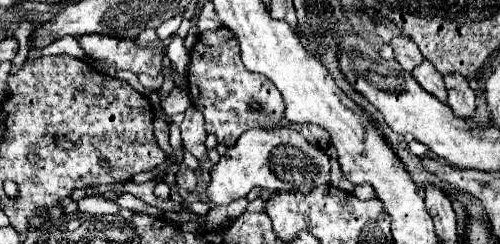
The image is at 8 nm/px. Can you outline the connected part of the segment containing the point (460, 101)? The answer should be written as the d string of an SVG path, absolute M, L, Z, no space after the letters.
M448 73L444 75L444 85L448 89L448 105L452 107L452 111L468 119L474 117L476 93L472 91L468 79L460 77L460 73Z

